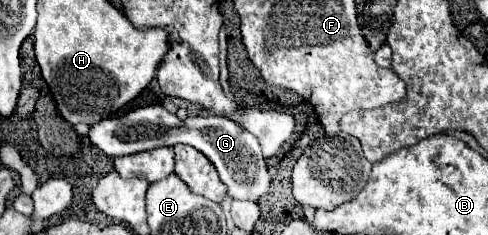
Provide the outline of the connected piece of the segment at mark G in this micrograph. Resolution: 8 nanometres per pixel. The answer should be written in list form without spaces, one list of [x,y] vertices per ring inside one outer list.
[[[148,105],[126,113],[124,117],[102,119],[100,123],[90,127],[88,137],[108,157],[122,157],[122,155],[132,155],[148,149],[158,149],[158,147],[174,147],[178,143],[190,145],[210,159],[210,163],[216,167],[220,175],[220,181],[228,187],[228,195],[232,199],[258,201],[270,189],[268,187],[270,175],[258,139],[254,139],[254,135],[250,135],[250,131],[246,131],[238,123],[224,117],[178,119],[162,105]]]

